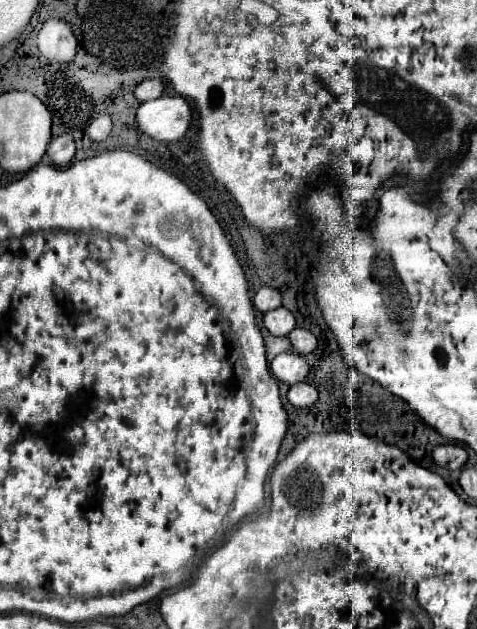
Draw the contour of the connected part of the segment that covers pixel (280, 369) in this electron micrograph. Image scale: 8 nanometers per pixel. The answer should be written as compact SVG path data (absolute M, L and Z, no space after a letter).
M288 352L288 354L278 354L272 364L272 374L286 382L286 384L298 384L298 382L304 382L306 376L308 376L308 364L306 360L300 356L300 354L294 354L294 352Z

